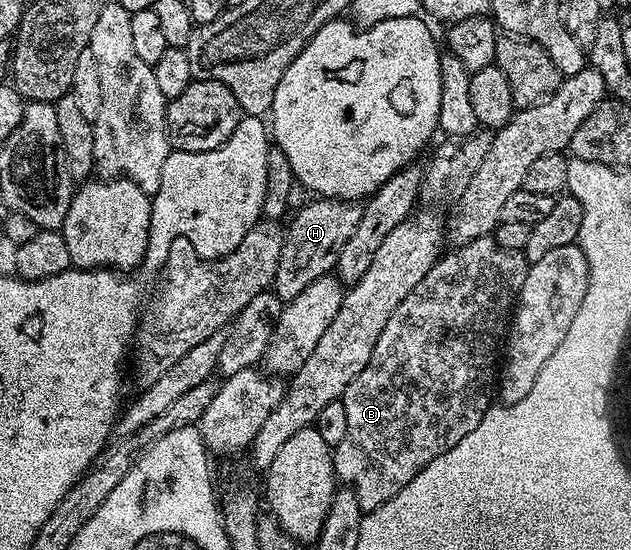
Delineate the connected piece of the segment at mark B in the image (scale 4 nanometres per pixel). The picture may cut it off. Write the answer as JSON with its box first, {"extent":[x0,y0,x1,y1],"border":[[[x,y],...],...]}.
{"extent":[332,237,530,513],"border":[[[492,237],[471,239],[469,243],[464,243],[461,247],[449,250],[449,252],[449,255],[444,253],[437,258],[436,262],[432,264],[430,273],[426,273],[426,277],[422,281],[418,281],[416,289],[403,299],[398,305],[398,309],[394,309],[390,321],[386,321],[386,329],[382,329],[382,333],[378,337],[378,345],[374,345],[374,353],[366,365],[366,369],[362,369],[362,373],[358,373],[358,377],[354,377],[354,381],[350,381],[344,394],[343,401],[346,405],[347,418],[346,434],[332,451],[332,464],[336,470],[337,480],[352,488],[354,497],[358,497],[360,510],[365,513],[378,509],[378,505],[386,505],[386,501],[390,501],[390,497],[397,495],[410,481],[414,481],[414,477],[418,477],[418,473],[422,473],[422,469],[426,469],[426,465],[430,465],[430,461],[434,461],[434,457],[442,457],[442,453],[454,449],[454,445],[458,445],[458,441],[462,441],[462,437],[466,437],[466,433],[474,433],[478,421],[482,421],[482,417],[494,403],[492,391],[494,395],[494,388],[498,383],[498,360],[502,355],[502,336],[505,334],[506,324],[513,314],[514,304],[521,294],[519,291],[523,289],[524,282],[528,279],[530,264],[521,252],[502,249]]]}

